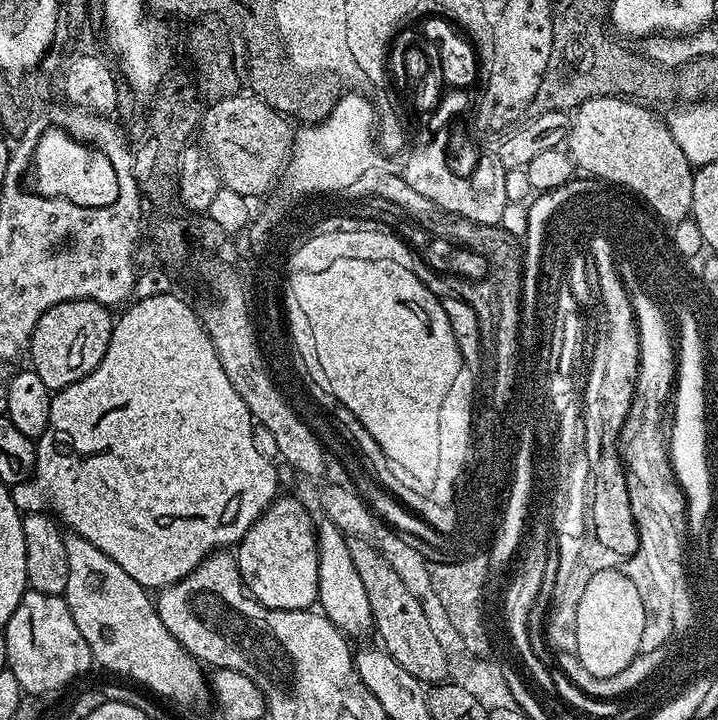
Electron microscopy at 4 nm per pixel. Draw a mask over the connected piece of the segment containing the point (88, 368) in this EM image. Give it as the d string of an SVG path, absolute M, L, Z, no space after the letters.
M67 300L42 314L38 318L38 326L34 326L32 331L32 341L28 343L27 355L32 356L31 367L46 382L49 390L59 390L86 378L102 362L102 358L108 349L108 343L112 337L114 327L114 316L111 316L109 309L105 305L93 300Z

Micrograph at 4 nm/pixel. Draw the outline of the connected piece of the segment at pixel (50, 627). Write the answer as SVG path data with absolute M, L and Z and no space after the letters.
M31 590L25 591L10 622L2 629L8 655L7 671L18 678L20 689L29 697L44 698L47 692L64 688L75 676L80 676L94 661L82 630L70 618L70 606L63 596L51 596Z

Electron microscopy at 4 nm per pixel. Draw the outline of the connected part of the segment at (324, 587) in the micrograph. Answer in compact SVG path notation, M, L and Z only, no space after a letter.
M327 518L321 519L315 525L316 547L318 554L318 608L324 617L332 623L339 632L349 638L364 636L373 631L370 601L366 599L366 590L362 587L362 577L359 576L354 561L350 559L348 549L349 537L345 536L334 522Z

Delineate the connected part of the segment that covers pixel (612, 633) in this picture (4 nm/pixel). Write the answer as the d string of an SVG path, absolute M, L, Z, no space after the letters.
M620 570L596 572L584 581L582 598L575 601L576 653L589 676L597 681L611 681L619 672L626 670L634 657L644 648L644 610L638 589Z

